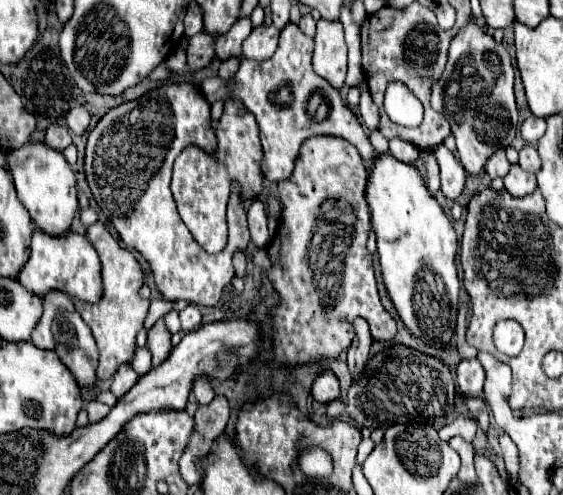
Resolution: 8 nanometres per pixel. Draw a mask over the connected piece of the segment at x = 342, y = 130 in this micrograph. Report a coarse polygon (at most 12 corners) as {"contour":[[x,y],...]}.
{"contour":[[281,30],[273,58],[199,84],[255,114],[263,176],[289,178],[309,136],[375,150],[341,90],[311,66],[313,40]]}

